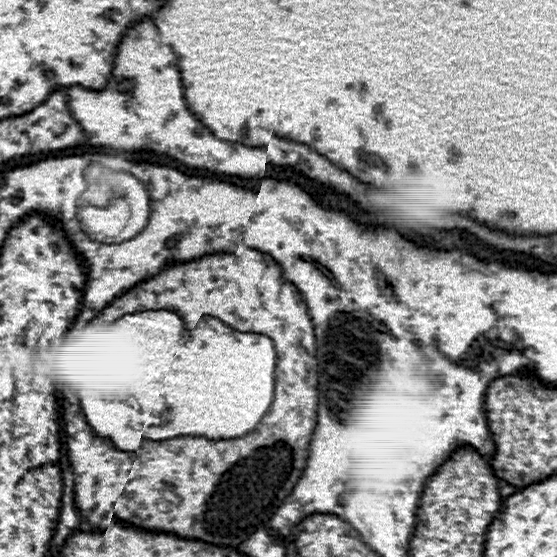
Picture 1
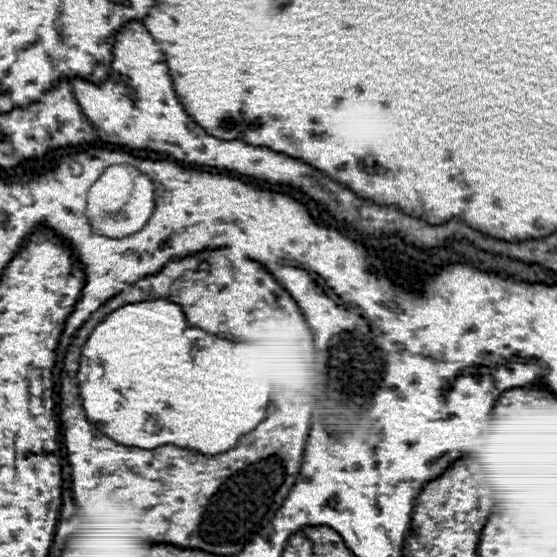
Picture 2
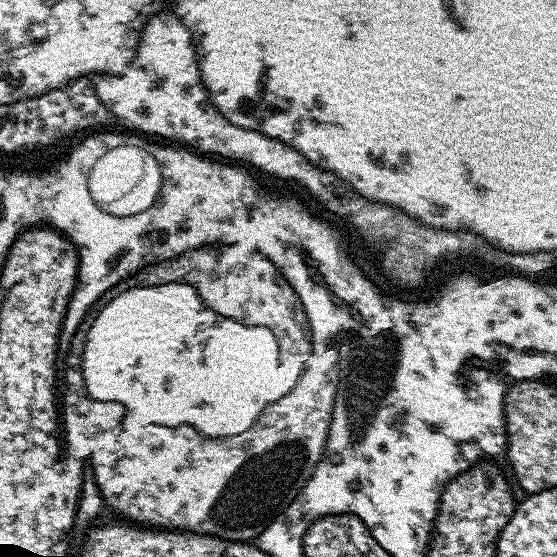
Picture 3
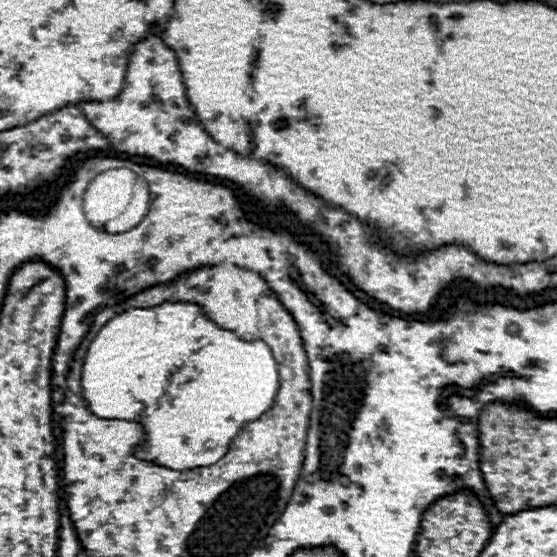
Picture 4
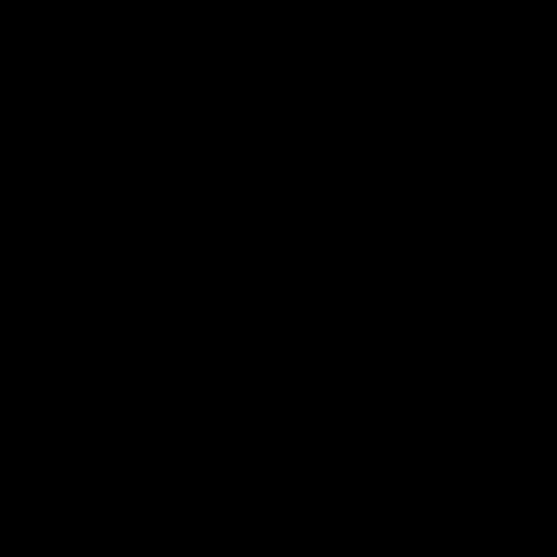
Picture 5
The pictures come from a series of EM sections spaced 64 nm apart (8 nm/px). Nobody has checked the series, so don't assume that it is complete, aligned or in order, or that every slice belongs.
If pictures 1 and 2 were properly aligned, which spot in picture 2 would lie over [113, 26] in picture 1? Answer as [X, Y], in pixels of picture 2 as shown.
[107, 12]

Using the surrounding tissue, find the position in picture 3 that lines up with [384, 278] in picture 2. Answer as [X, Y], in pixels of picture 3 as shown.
[382, 268]

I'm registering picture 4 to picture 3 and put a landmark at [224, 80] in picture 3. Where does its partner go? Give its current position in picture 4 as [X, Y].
[211, 96]

